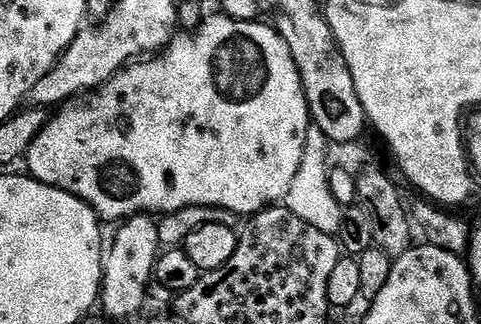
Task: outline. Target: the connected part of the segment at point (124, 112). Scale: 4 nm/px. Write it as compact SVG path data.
M250 43L250 55L246 55L246 49L244 53L236 53L232 49L224 49L224 47L214 47L214 51L210 51L208 55L174 55L168 49L163 50L161 53L155 54L153 57L147 58L145 61L131 62L130 66L122 68L117 75L113 75L110 79L106 80L101 87L83 94L81 97L75 97L59 106L57 110L49 116L44 129L36 137L36 141L32 141L32 145L26 151L24 156L24 164L31 176L37 179L40 183L45 183L47 187L56 187L60 191L66 192L67 195L73 195L74 198L82 200L95 216L99 220L102 219L118 219L117 221L125 221L127 219L134 218L135 215L147 215L150 217L157 216L159 213L169 213L178 210L184 210L186 207L192 208L209 208L217 209L219 207L222 211L231 211L234 215L246 215L245 217L253 217L259 213L265 212L266 206L269 203L274 203L278 198L285 196L289 190L289 186L294 180L295 175L298 173L298 169L302 164L302 154L306 152L306 141L308 138L308 132L312 127L311 119L307 115L305 97L302 95L302 85L296 72L293 71L291 62L287 59L287 56L282 51L277 51L275 55L252 55L252 43Z

